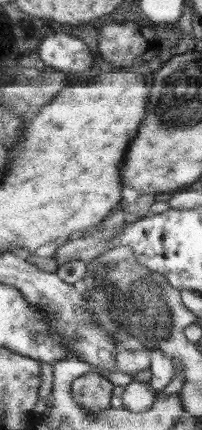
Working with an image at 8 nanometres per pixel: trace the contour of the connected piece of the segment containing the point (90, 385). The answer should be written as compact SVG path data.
M92 370L72 383L72 398L88 412L100 412L110 408L114 384L98 371Z

